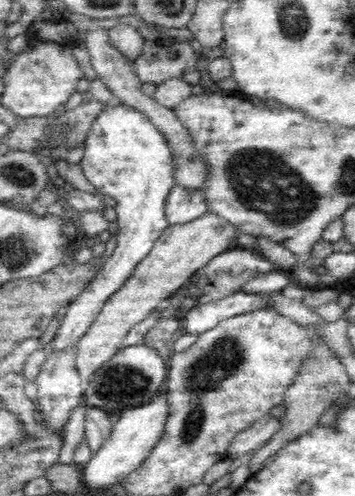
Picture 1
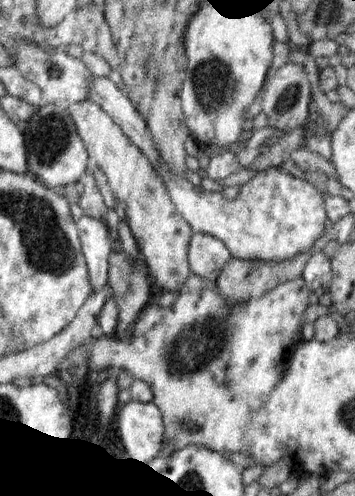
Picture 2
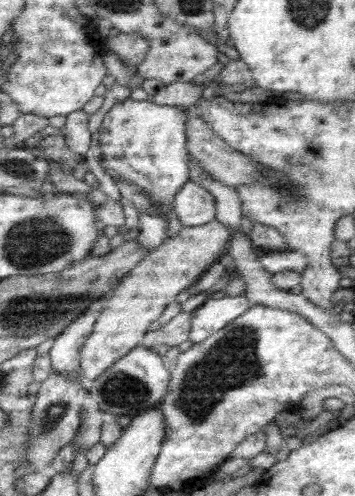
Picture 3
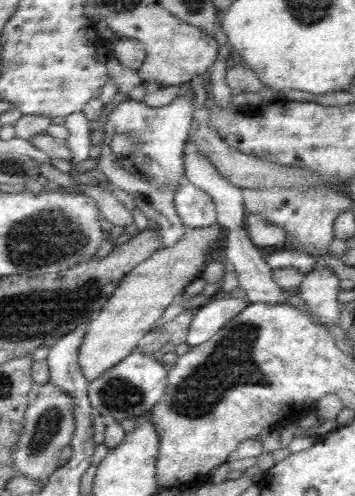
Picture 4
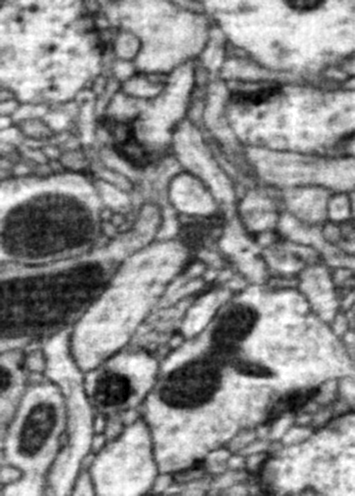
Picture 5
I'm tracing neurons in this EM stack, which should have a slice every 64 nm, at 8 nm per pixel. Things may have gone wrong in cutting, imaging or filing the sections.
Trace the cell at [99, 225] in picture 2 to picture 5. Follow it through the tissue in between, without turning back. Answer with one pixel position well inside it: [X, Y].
[204, 311]

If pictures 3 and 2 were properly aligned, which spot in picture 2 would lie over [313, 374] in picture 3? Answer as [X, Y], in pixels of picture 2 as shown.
[11, 321]

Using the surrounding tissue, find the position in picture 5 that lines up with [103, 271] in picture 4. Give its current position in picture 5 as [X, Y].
[98, 259]

